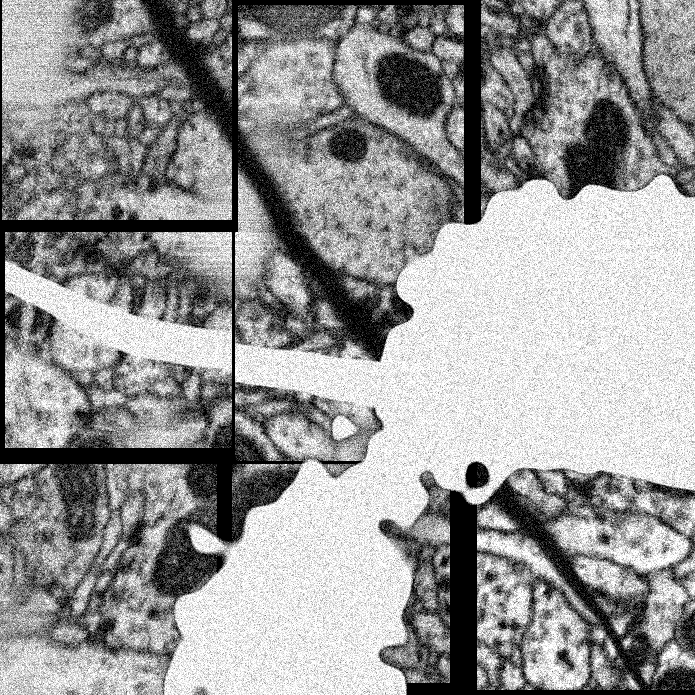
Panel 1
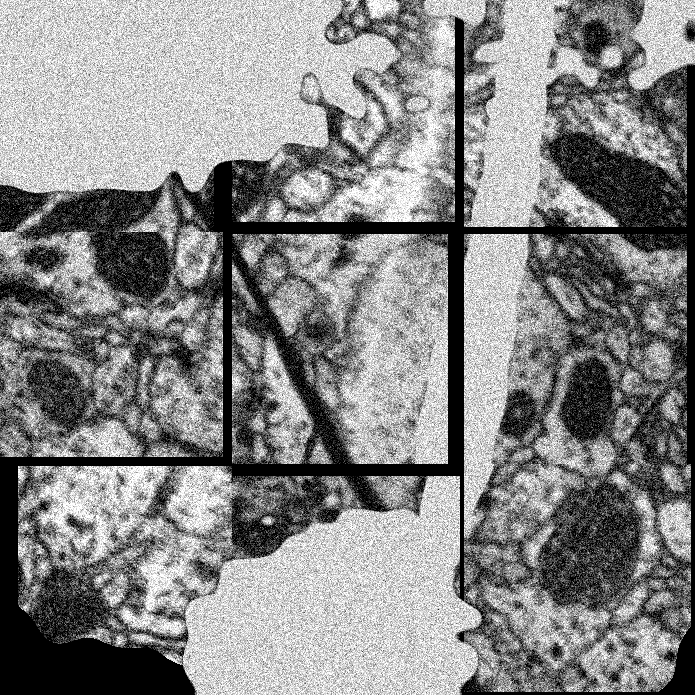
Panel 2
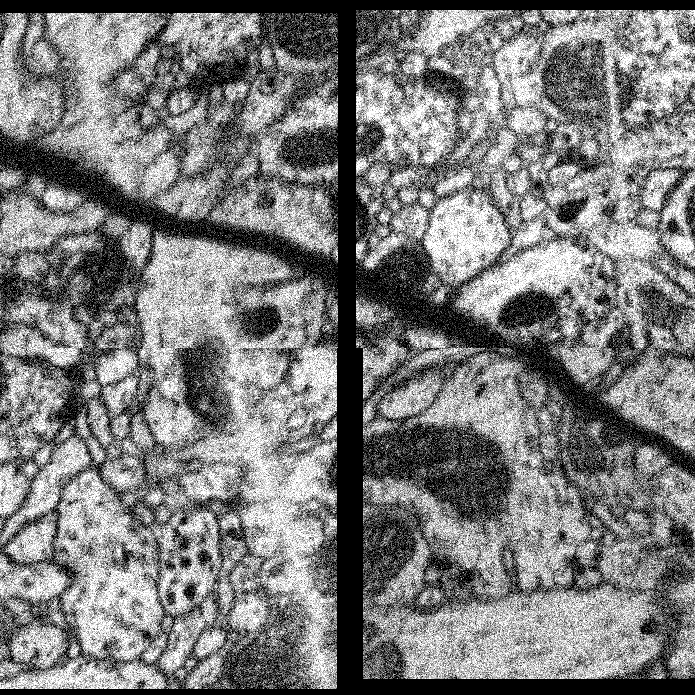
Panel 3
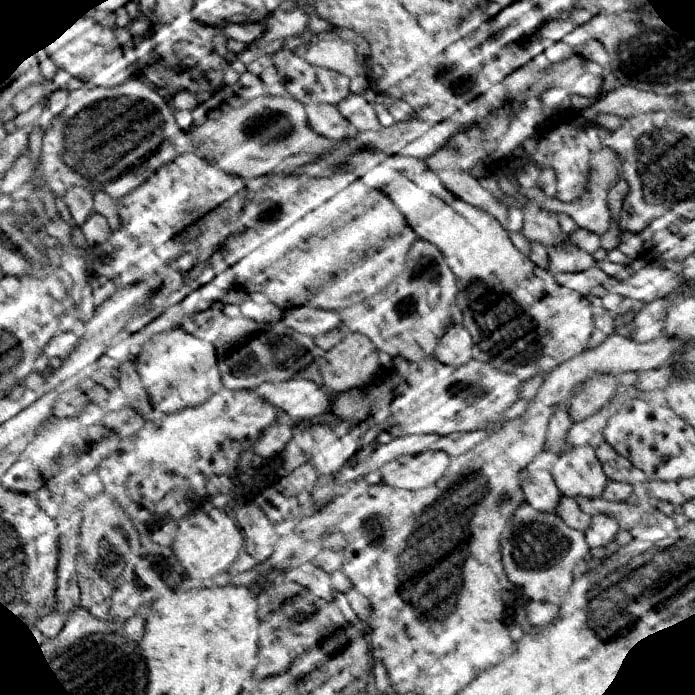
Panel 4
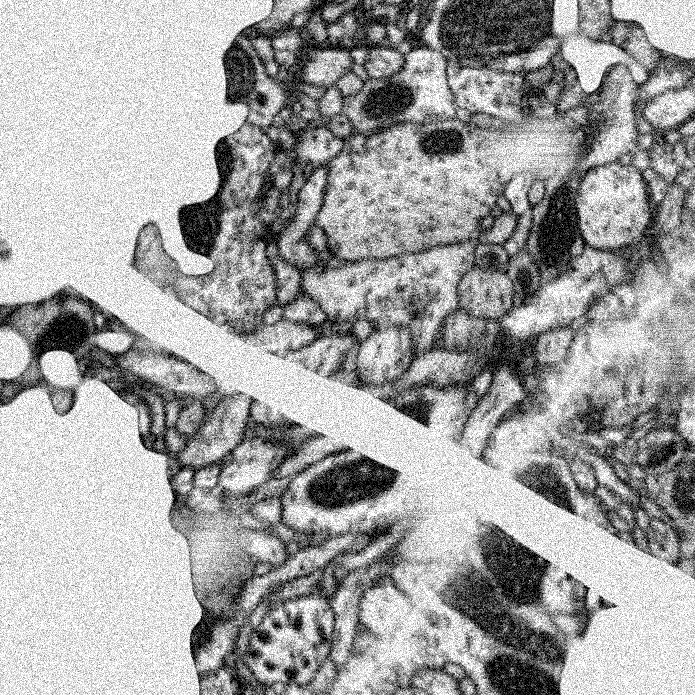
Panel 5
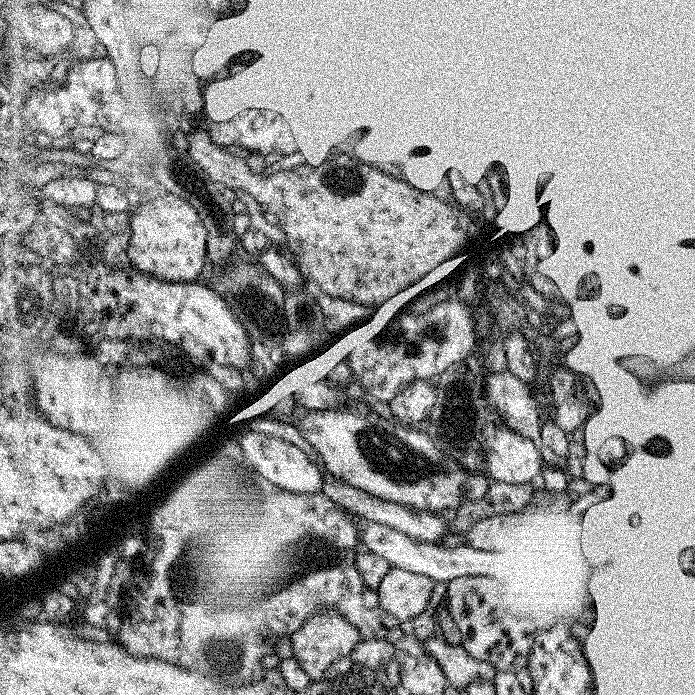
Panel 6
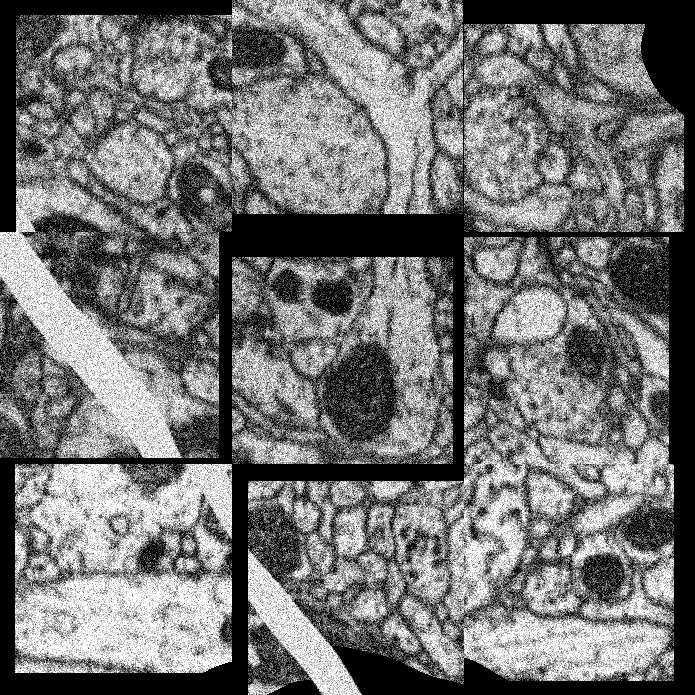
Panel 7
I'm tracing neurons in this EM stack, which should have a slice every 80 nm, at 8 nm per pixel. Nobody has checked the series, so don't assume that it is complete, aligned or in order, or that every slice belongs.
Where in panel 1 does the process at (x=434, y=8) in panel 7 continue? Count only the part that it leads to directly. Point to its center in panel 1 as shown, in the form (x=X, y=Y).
(x=485, y=81)

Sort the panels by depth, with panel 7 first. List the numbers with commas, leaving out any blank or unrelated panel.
7, 3, 4, 1, 6, 2, 5

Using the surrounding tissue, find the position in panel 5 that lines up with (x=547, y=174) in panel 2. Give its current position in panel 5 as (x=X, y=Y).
(x=229, y=264)

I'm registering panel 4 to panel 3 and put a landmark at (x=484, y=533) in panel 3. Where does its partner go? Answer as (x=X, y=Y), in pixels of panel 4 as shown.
(x=460, y=611)

